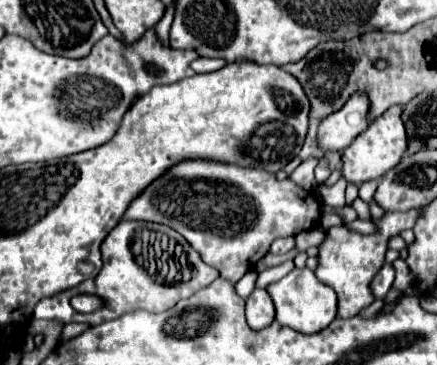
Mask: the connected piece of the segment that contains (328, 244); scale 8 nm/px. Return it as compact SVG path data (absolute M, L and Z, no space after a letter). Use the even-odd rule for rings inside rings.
M409 210L409 212L387 212L379 222L373 220L377 224L377 234L369 234L369 236L363 236L359 232L353 232L345 226L333 226L327 230L327 238L325 242L319 246L319 266L315 270L317 278L325 284L329 284L335 292L337 292L337 316L339 318L353 318L357 316L365 306L369 306L375 298L369 290L369 282L371 282L371 276L381 268L381 264L385 262L385 250L387 250L387 240L395 234L399 234L401 230L407 230L415 224L415 218L417 218L417 210Z

